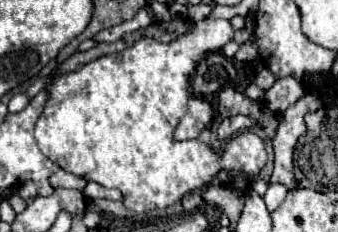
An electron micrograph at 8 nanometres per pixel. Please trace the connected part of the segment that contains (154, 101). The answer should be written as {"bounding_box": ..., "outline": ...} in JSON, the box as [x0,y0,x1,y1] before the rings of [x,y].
{"bounding_box":[35,20,267,214],"outline":[[[229,20],[191,22],[191,30],[169,44],[143,38],[119,54],[103,56],[85,64],[81,70],[59,76],[47,88],[49,100],[35,126],[35,140],[39,144],[39,150],[49,160],[75,176],[93,180],[105,188],[117,188],[123,194],[125,208],[137,214],[181,202],[185,194],[207,188],[221,170],[257,176],[267,162],[267,152],[263,140],[253,132],[241,132],[233,136],[225,144],[223,152],[215,152],[201,140],[179,142],[171,134],[187,110],[189,80],[195,74],[195,66],[205,58],[205,54],[217,52],[229,40],[233,40],[233,34],[235,30]]]}

